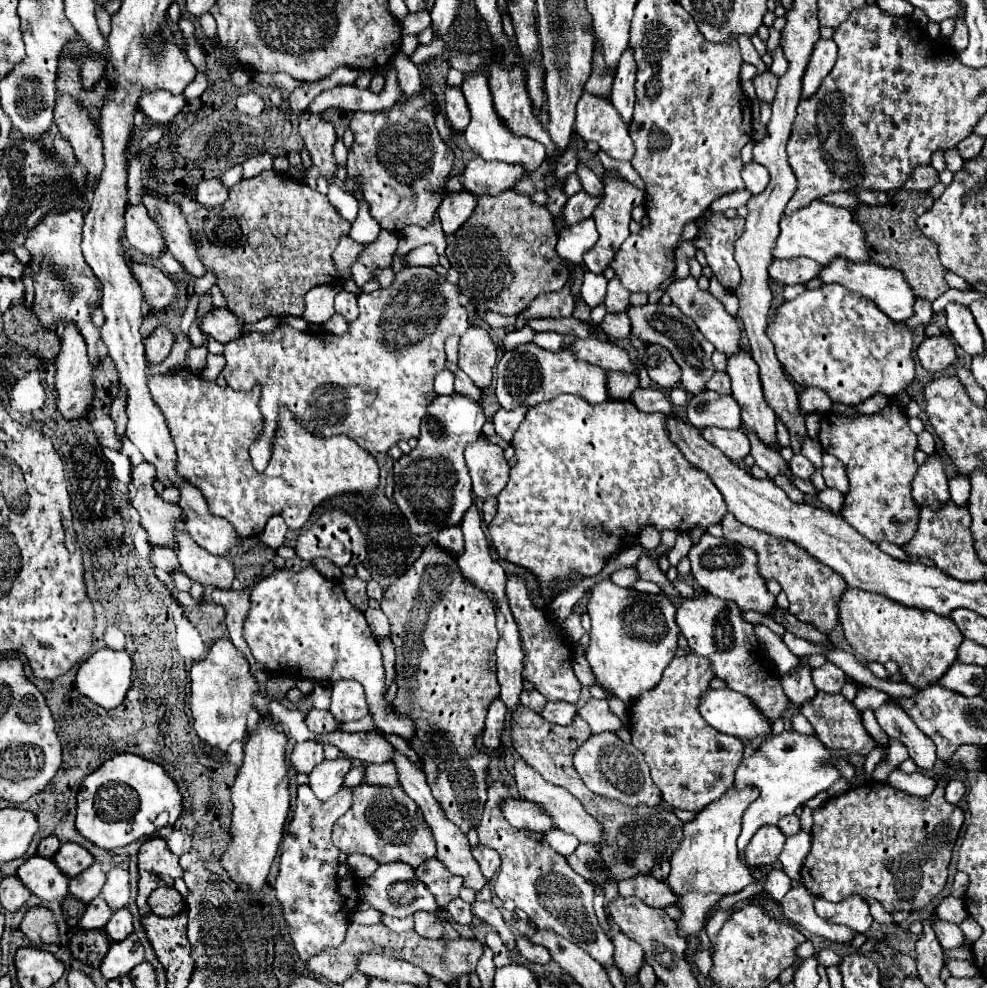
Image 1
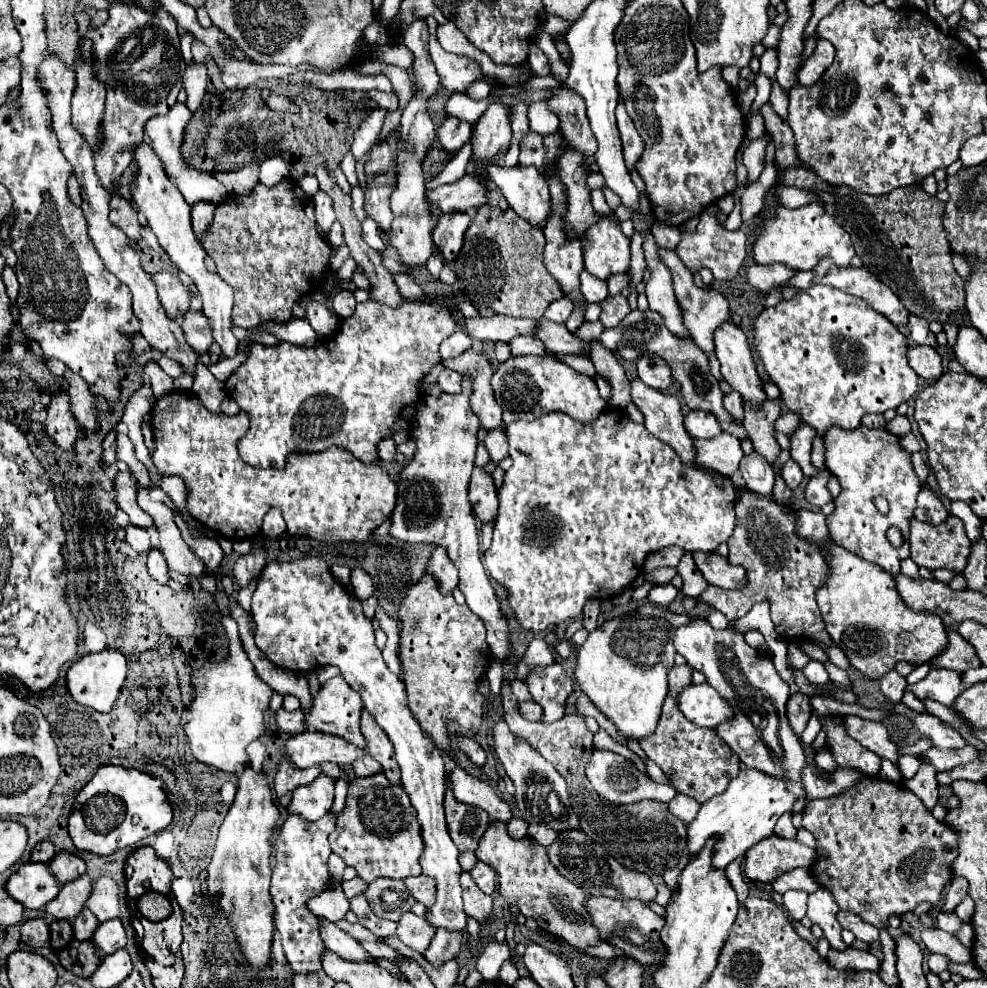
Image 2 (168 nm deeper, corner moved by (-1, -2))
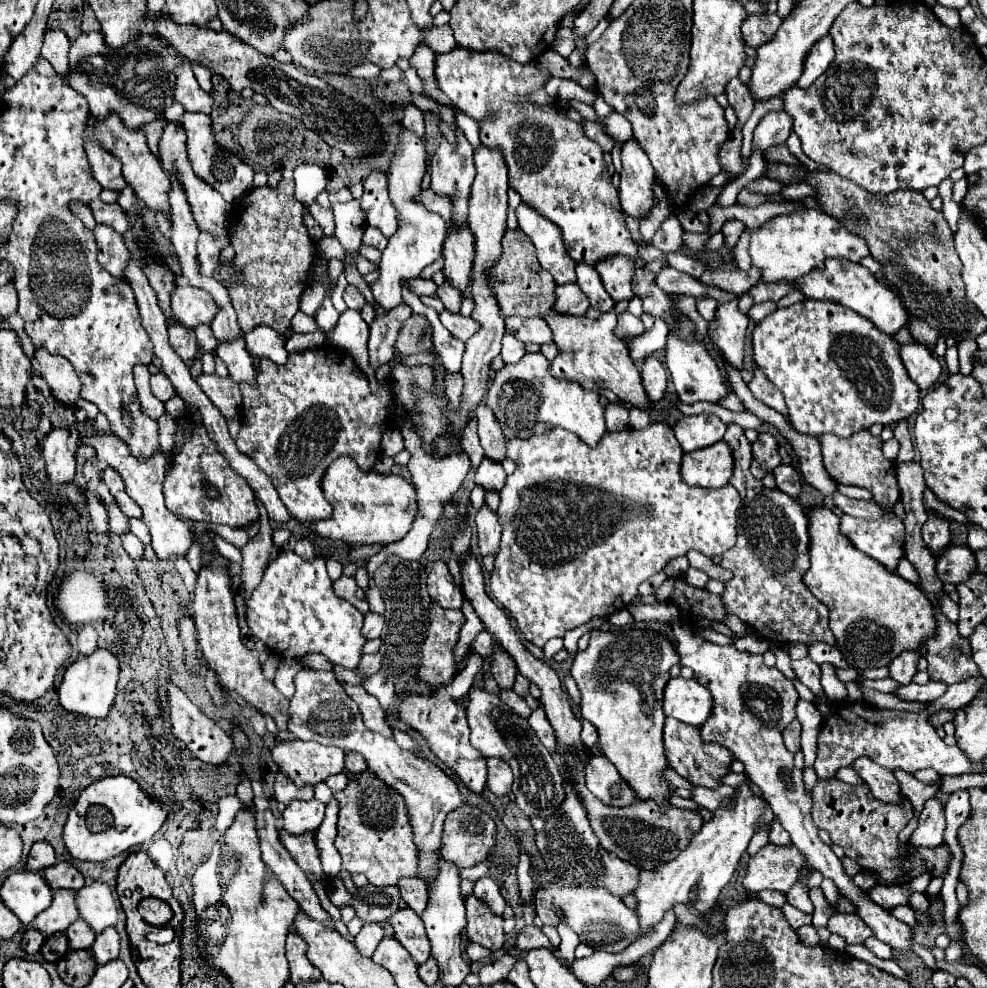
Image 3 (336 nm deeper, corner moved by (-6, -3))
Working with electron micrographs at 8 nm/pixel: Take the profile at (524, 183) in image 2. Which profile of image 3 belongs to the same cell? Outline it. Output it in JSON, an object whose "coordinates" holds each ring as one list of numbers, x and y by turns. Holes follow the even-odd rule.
{"coordinates":[[520,203,516,215,520,229,530,237,530,241,538,251,540,265,552,273,554,281,558,285,576,283,576,273,574,273,576,263,564,249,560,235,562,231,558,231,558,225,550,223,550,219,546,219,544,215,538,215,534,207,526,207,526,203]]}

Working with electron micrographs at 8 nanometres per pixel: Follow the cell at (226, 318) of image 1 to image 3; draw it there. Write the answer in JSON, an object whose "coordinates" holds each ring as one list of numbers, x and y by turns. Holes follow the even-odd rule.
{"coordinates":[[172,323,172,325,168,327,168,333,170,333,170,345,174,347,174,351,176,351,184,361,190,361,190,359,196,357,196,353,198,353,198,343,196,343,194,329,182,327,180,323]]}

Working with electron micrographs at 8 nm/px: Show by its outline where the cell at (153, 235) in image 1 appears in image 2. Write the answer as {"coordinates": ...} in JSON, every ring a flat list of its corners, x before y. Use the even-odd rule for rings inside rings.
{"coordinates":[[111,196,111,202,109,202,109,220,113,226,121,228,129,240,137,242,141,238,139,230,141,230,141,224,139,224,139,218,137,218,137,212,131,208,131,202,119,198,119,196]]}

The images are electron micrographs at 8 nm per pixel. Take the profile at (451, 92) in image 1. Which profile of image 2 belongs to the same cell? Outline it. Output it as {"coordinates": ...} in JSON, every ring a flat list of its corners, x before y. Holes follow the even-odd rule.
{"coordinates":[[445,118,445,122,439,126,437,138,439,138,443,150,447,152,445,156,451,158,461,150,463,144,469,142,471,124,465,122,465,120,457,120,457,118]]}

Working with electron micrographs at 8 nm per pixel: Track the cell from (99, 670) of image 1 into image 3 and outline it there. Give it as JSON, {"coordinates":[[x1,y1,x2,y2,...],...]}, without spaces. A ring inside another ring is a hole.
{"coordinates":[[96,649,88,657,80,657,74,661,62,679,62,685,58,689,60,705,76,715,86,715,86,717,96,717,104,719,114,703,116,697,116,687,118,687,118,677,120,677,120,663,118,659,108,651,108,649]]}

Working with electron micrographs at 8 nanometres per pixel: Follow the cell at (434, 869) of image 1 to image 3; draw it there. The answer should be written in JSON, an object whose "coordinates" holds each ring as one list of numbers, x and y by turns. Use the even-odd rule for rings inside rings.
{"coordinates":[[400,879,398,881,398,889,400,895,404,899,404,903,416,911,418,915,422,915,422,911,426,909,428,903,428,891,426,891,426,883,422,879]]}

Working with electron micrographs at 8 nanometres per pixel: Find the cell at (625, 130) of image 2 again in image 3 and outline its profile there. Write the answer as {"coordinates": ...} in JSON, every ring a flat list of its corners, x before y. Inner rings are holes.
{"coordinates":[[632,137,622,143,622,173,620,173,620,205,632,217,642,217,654,207,652,199,654,169,650,157]]}

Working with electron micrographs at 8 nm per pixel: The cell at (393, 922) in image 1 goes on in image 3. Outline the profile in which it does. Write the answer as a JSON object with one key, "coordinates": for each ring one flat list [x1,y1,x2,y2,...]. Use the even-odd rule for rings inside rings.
{"coordinates":[[364,925,362,931,356,935,356,947,362,955,370,957,376,949,376,945,382,941,384,931,380,925]]}

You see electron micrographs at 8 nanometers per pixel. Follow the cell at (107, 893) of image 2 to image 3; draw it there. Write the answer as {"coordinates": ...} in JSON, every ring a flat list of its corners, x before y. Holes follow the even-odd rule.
{"coordinates":[[106,883,84,885,76,893,80,917,94,929,94,933,112,927,118,919,118,907,112,897,112,889]]}

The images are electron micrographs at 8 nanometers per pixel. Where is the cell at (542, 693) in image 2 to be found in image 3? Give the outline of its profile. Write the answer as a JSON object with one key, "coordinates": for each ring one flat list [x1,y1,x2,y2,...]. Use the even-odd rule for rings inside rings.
{"coordinates":[[538,701,538,709,532,711,528,723,530,723,530,727,536,731,538,739,542,741,542,745,548,747,550,751,554,751,554,743,556,743,554,731,552,731,552,727,550,727,550,721,546,719,546,713,544,713,544,707,542,707,540,701]]}

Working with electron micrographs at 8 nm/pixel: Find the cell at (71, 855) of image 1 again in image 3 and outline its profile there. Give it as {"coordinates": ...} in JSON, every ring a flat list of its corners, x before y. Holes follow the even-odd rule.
{"coordinates":[[56,863,52,867,46,867,42,871,44,879,48,881,48,885,58,891,58,889,74,889,78,891,84,885,84,877,82,873,72,865,72,863]]}

